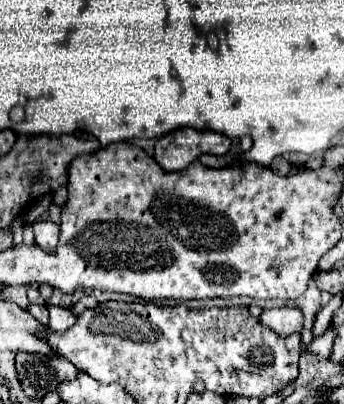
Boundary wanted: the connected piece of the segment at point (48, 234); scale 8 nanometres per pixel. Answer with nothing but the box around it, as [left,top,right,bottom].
[33,222,59,252]

